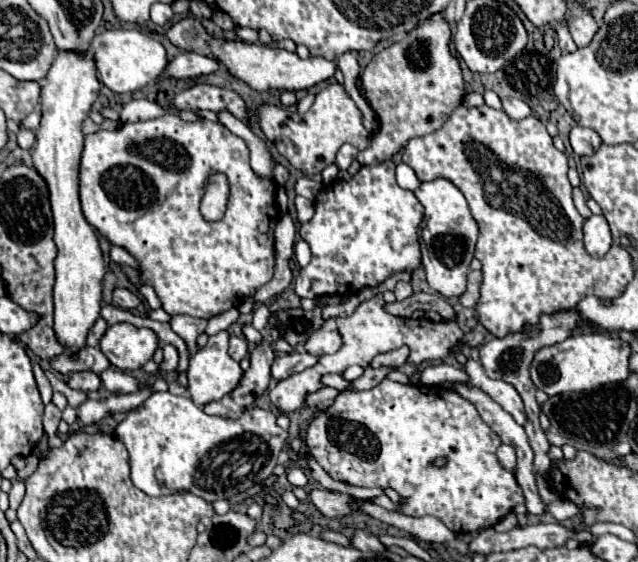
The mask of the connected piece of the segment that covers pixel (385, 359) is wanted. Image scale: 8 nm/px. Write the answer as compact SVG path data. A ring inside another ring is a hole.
M402 346L402 348L396 348L392 352L386 352L386 354L378 354L374 360L372 360L372 368L400 368L408 362L408 346Z

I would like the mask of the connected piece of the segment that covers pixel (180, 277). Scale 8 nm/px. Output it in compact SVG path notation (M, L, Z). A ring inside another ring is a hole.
M166 114L166 116L154 118L154 120L146 120L146 122L126 122L126 124L120 124L116 130L100 130L96 134L90 134L84 140L84 152L82 152L82 160L80 160L80 202L82 202L84 218L110 244L122 246L124 250L128 250L136 258L136 262L140 264L140 282L142 284L150 284L156 290L156 294L158 294L158 298L162 302L162 308L170 316L186 314L186 316L196 316L196 318L210 320L210 318L214 318L214 316L218 316L218 314L222 314L222 312L226 312L230 308L238 308L260 286L264 286L266 282L272 280L272 274L274 274L274 226L280 220L280 212L278 212L278 206L276 206L276 188L278 186L276 186L276 182L272 178L258 176L250 168L250 148L242 138L234 136L228 128L224 128L218 122L210 122L210 120L184 122L176 114ZM216 172L226 174L228 186L230 186L230 196L228 196L228 204L226 204L224 216L220 220L216 220L216 222L210 222L210 220L206 220L202 216L200 202L202 202L202 196L204 196L204 188L206 188L208 176L216 174ZM166 180L178 180L178 182L176 182L174 190L162 200L160 186L166 188Z

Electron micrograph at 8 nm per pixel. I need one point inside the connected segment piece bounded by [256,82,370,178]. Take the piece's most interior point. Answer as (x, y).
(309, 142)

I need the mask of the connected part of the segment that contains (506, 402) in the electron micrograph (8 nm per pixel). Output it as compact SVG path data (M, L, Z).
M468 360L464 370L466 370L468 376L472 378L470 384L474 384L474 386L480 388L480 390L484 390L494 402L498 402L506 412L510 412L512 418L514 418L518 424L526 426L528 418L526 418L526 412L524 412L524 404L522 404L522 398L518 396L518 392L514 390L512 384L506 384L506 382L502 382L502 380L492 380L492 378L488 378L488 376L484 374L482 366L480 366L478 362L474 362L474 360Z

